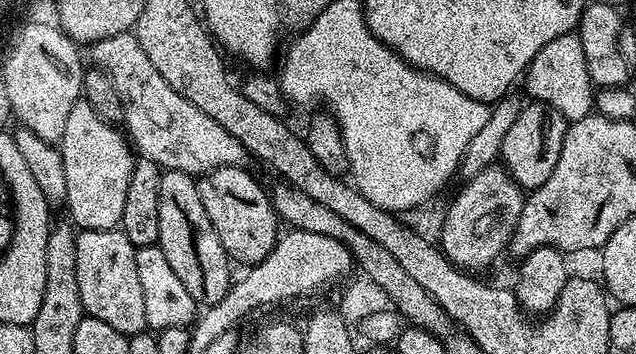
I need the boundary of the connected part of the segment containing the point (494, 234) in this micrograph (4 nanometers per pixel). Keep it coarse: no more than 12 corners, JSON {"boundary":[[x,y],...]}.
{"boundary":[[500,165],[467,180],[438,246],[480,273],[503,251],[526,195]]}

